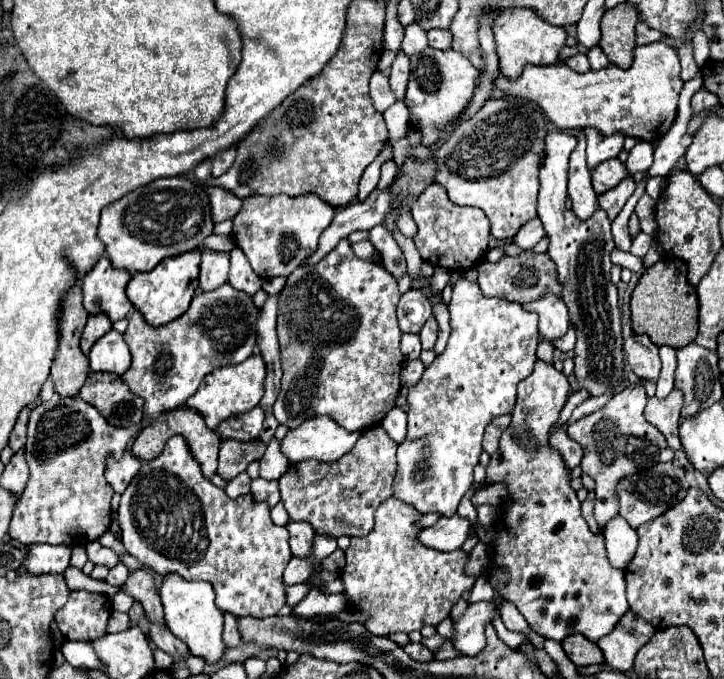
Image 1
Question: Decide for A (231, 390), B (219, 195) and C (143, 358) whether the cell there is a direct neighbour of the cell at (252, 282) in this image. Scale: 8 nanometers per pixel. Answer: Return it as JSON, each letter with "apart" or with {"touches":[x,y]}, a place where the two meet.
{"A":"apart","B":"apart","C":{"touches":[239,290]}}

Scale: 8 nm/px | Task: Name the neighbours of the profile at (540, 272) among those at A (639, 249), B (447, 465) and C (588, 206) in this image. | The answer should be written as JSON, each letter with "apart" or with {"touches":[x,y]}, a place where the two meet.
{"A":"apart","B":{"touches":[497,297]},"C":"apart"}

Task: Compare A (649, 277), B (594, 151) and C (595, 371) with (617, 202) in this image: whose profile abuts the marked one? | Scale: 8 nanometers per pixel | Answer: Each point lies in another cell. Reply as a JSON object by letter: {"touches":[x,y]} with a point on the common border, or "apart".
{"A":"apart","B":"apart","C":{"touches":[605,213]}}

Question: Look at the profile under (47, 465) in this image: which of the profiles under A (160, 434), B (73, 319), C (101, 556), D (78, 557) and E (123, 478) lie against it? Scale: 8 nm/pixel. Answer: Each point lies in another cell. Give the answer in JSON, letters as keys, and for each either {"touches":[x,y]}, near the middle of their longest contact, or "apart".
{"A":{"touches":[140,429]},"B":{"touches":[67,396]},"C":{"touches":[90,541]},"D":{"touches":[78,545]},"E":{"touches":[105,464]}}

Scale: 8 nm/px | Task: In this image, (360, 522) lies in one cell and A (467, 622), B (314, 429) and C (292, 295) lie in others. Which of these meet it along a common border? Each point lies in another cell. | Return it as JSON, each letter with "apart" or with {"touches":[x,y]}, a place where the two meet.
{"A":"apart","B":{"touches":[328,461]},"C":{"touches":[371,427]}}

